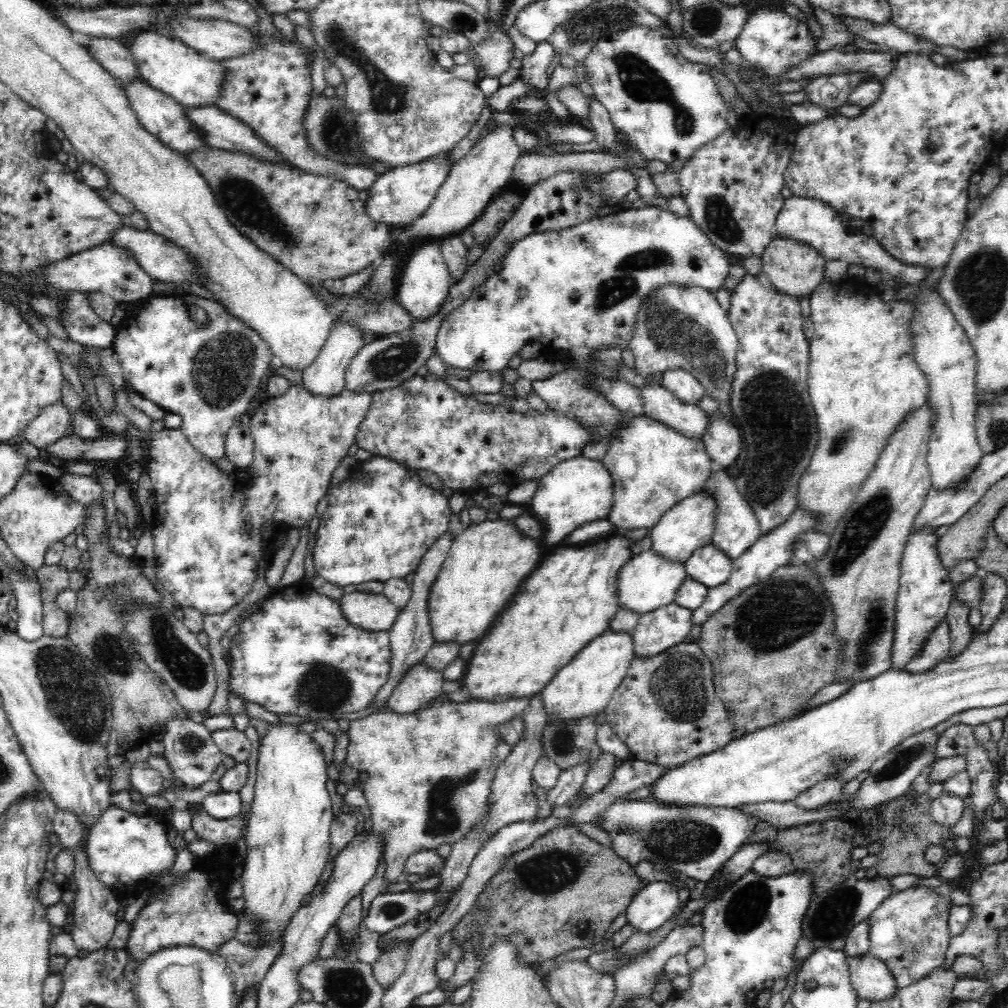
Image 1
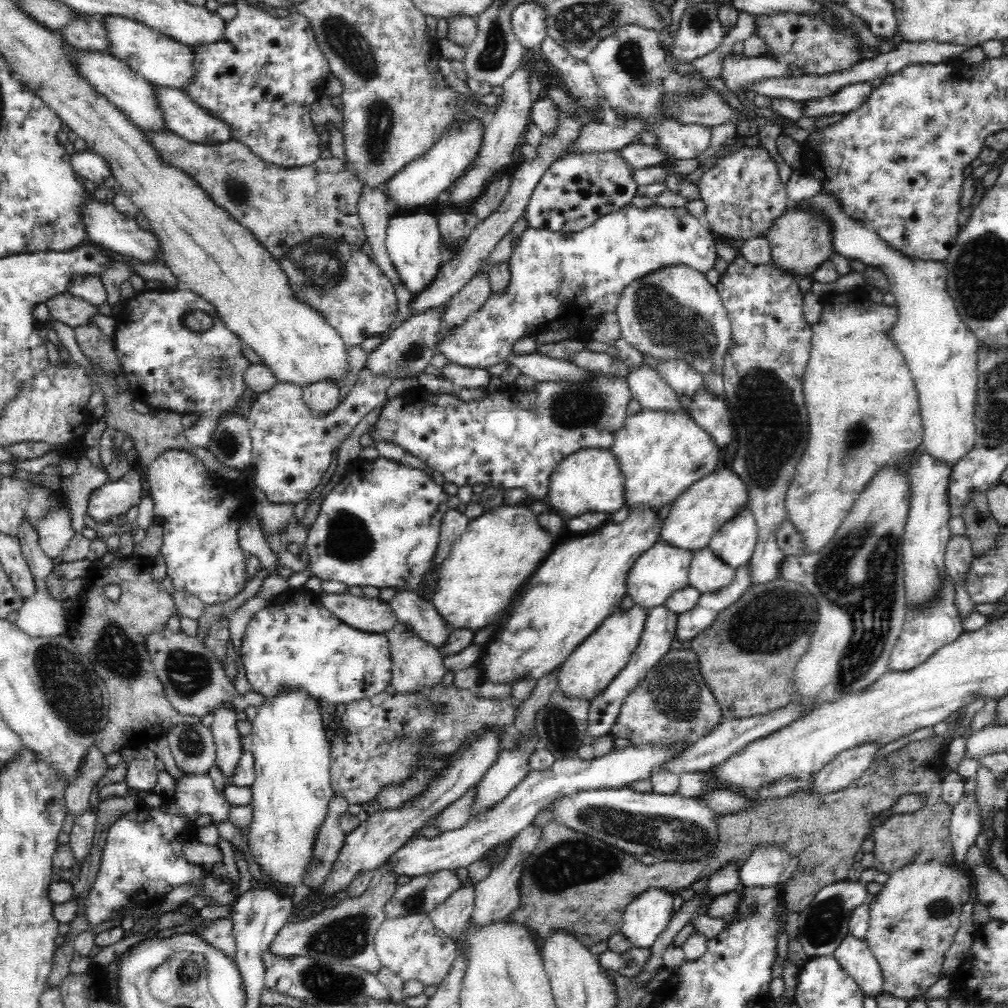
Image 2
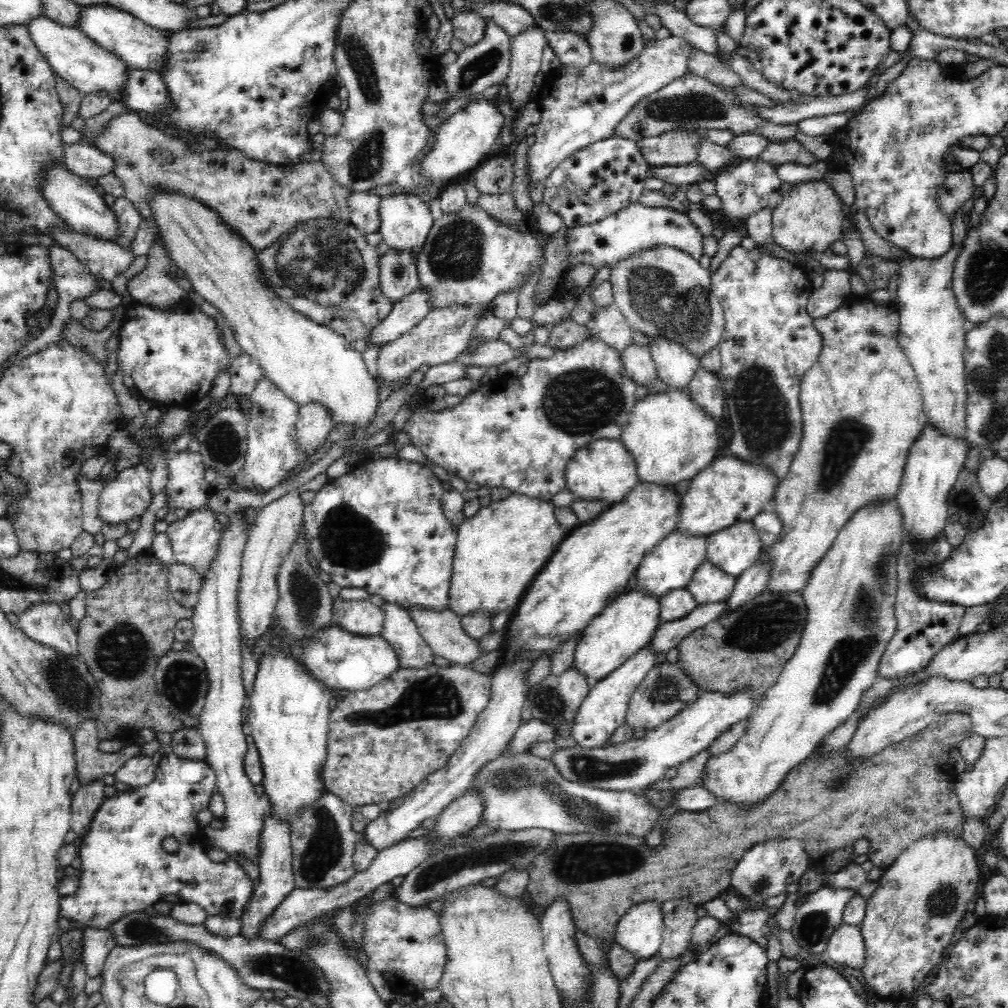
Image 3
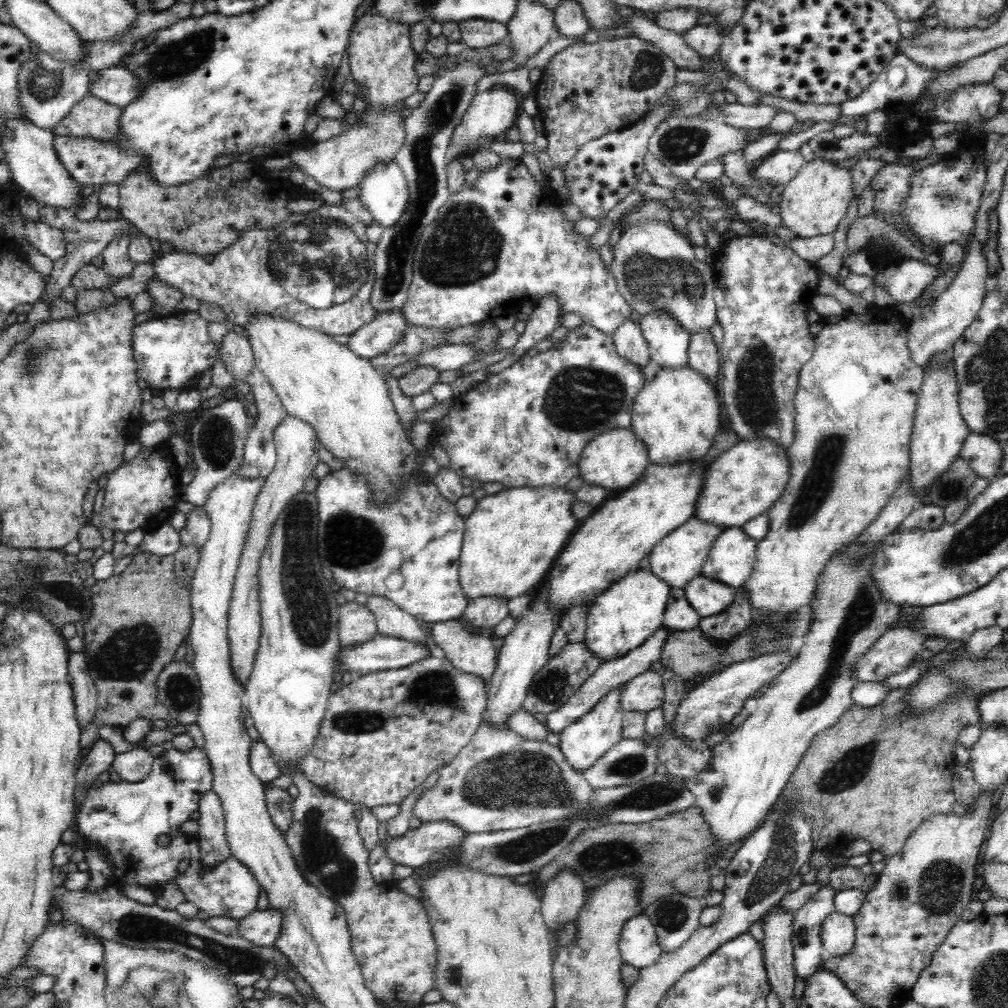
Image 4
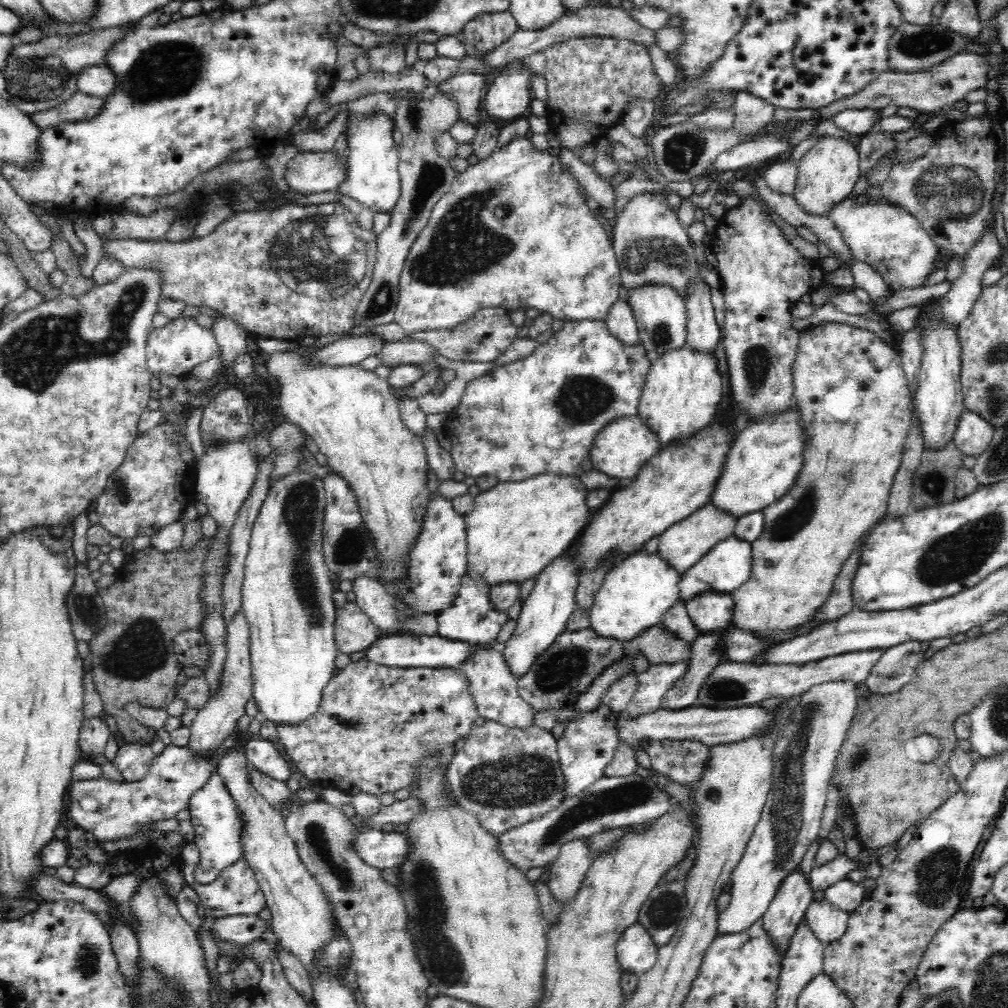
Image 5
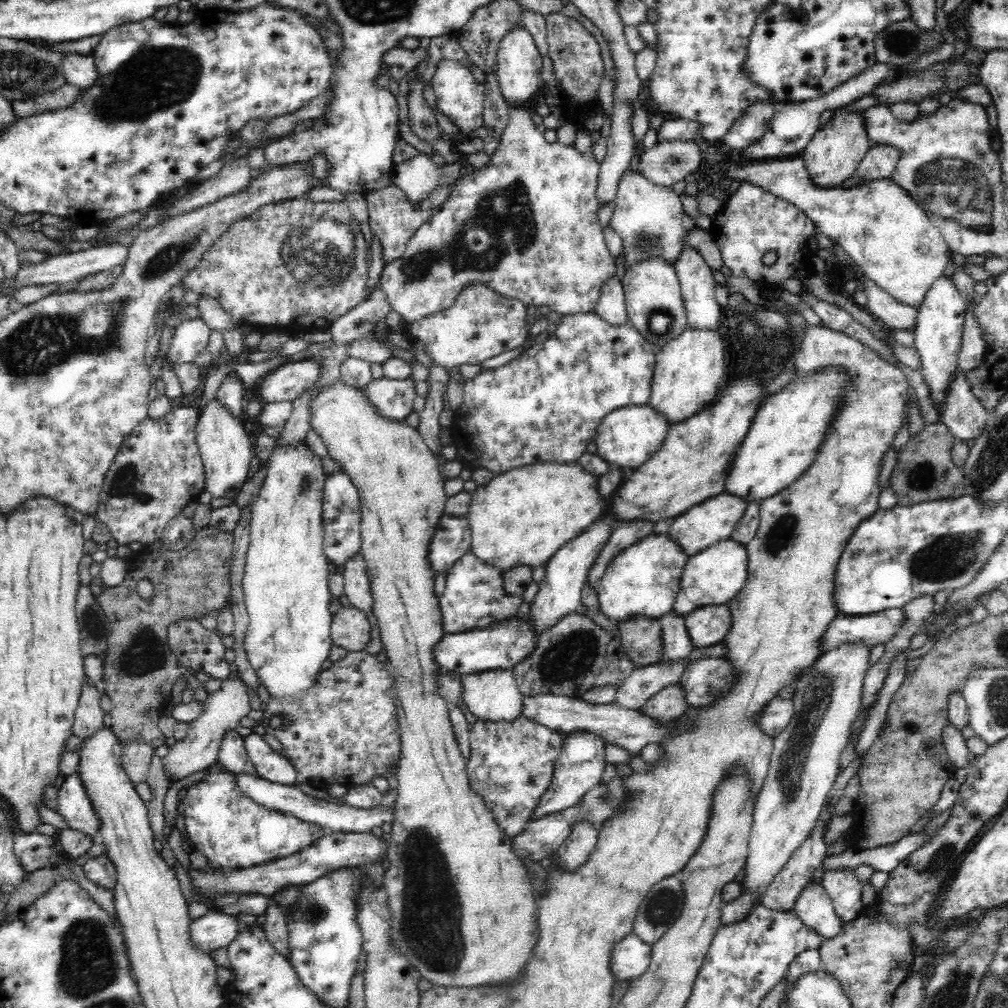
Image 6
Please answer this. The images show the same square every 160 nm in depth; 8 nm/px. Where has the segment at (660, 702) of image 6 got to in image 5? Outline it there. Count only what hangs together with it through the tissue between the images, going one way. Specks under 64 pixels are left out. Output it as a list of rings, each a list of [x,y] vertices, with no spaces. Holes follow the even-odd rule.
[[[728,624],[723,631],[711,634],[698,634],[691,644],[691,658],[686,672],[676,680],[674,686],[664,695],[661,708],[680,710],[696,705],[699,692],[713,670],[725,663],[727,656],[721,650],[724,637],[736,629],[735,624]]]

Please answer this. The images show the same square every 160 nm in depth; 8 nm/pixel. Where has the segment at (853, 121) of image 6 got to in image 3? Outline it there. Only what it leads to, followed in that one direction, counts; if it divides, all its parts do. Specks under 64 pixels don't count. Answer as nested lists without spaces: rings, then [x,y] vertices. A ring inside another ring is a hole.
[[[823,181],[794,184],[787,193],[784,193],[781,203],[771,215],[774,243],[798,257],[825,252],[843,236],[845,220],[842,204],[836,198],[832,187]]]

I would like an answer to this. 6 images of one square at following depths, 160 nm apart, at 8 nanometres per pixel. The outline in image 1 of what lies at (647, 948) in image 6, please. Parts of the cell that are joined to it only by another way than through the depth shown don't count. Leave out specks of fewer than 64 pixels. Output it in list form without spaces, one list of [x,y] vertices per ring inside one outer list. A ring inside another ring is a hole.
[[[650,881],[627,906],[627,924],[635,932],[652,933],[672,918],[679,905],[678,886],[668,881]]]

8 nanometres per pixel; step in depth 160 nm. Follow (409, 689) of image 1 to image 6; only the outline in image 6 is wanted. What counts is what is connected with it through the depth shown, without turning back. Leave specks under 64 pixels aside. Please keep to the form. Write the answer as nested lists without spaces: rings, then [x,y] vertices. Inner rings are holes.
[[[361,553],[353,556],[344,566],[345,594],[350,604],[362,612],[373,613],[373,598],[367,566]]]

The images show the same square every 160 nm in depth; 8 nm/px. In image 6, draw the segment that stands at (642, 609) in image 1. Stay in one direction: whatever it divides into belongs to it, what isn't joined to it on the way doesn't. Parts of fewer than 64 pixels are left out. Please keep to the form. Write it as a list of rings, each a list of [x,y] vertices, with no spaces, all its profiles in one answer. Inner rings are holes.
[[[732,493],[717,494],[674,519],[667,534],[690,558],[715,542],[730,539],[737,523],[746,511],[747,504],[746,501],[732,495]]]

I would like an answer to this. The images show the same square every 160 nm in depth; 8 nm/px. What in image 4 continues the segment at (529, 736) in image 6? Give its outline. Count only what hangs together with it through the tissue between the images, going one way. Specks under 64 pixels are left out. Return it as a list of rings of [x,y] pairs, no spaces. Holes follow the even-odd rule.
[[[483,721],[456,758],[440,770],[437,783],[418,796],[413,816],[423,823],[449,820],[466,833],[498,832],[576,816],[577,810],[586,808],[592,796],[593,788],[570,766],[559,747],[548,741],[524,740],[512,729],[498,729]]]

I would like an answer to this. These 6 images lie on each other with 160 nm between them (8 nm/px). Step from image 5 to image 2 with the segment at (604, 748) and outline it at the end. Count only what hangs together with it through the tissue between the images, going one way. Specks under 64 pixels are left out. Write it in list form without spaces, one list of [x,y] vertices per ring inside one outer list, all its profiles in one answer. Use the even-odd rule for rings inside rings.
[[[665,605],[652,607],[647,611],[647,618],[644,620],[644,628],[639,638],[638,646],[632,653],[628,664],[616,675],[616,678],[596,697],[589,702],[589,723],[587,734],[594,737],[604,737],[610,734],[610,728],[615,723],[620,711],[620,704],[624,702],[632,688],[644,680],[648,670],[658,663],[671,648],[677,631],[679,614],[668,610]]]

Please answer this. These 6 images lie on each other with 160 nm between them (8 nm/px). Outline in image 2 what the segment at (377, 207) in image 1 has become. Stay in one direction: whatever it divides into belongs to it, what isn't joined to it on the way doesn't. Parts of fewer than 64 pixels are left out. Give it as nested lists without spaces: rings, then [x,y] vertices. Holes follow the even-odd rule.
[[[473,118],[467,122],[454,123],[445,129],[445,133],[422,156],[416,157],[395,176],[384,184],[386,201],[394,202],[394,210],[400,209],[437,209],[437,196],[448,191],[454,180],[463,175],[472,160],[479,154],[480,144],[483,142],[484,127],[482,121]]]

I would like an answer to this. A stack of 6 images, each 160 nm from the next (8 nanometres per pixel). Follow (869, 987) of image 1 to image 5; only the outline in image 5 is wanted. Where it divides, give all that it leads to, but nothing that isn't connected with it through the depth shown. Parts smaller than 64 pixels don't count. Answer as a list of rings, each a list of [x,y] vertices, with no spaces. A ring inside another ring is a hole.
[[[824,900],[821,903],[812,902],[805,912],[804,920],[816,938],[828,945],[840,940],[846,933],[849,913]]]

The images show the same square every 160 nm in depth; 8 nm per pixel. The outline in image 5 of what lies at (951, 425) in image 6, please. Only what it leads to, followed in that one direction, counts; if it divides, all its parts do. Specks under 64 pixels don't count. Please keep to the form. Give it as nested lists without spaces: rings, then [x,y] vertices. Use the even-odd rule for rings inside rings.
[[[964,409],[955,428],[953,444],[964,455],[981,456],[992,444],[995,428],[978,415]]]

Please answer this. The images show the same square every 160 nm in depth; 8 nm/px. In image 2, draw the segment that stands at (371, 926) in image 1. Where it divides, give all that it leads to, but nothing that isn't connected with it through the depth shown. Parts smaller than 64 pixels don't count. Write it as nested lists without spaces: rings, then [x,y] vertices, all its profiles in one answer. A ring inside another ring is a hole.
[[[440,869],[438,872],[411,877],[410,882],[400,885],[396,892],[384,904],[385,920],[398,920],[418,916],[422,913],[429,915],[431,910],[442,904],[455,890],[460,888],[460,880],[454,875],[453,869]]]

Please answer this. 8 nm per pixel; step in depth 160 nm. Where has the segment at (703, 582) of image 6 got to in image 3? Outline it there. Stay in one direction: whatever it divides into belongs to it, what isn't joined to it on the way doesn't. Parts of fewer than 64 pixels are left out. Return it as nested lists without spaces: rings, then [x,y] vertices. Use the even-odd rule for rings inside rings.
[[[753,521],[723,528],[707,537],[707,559],[725,575],[741,576],[764,549]]]

